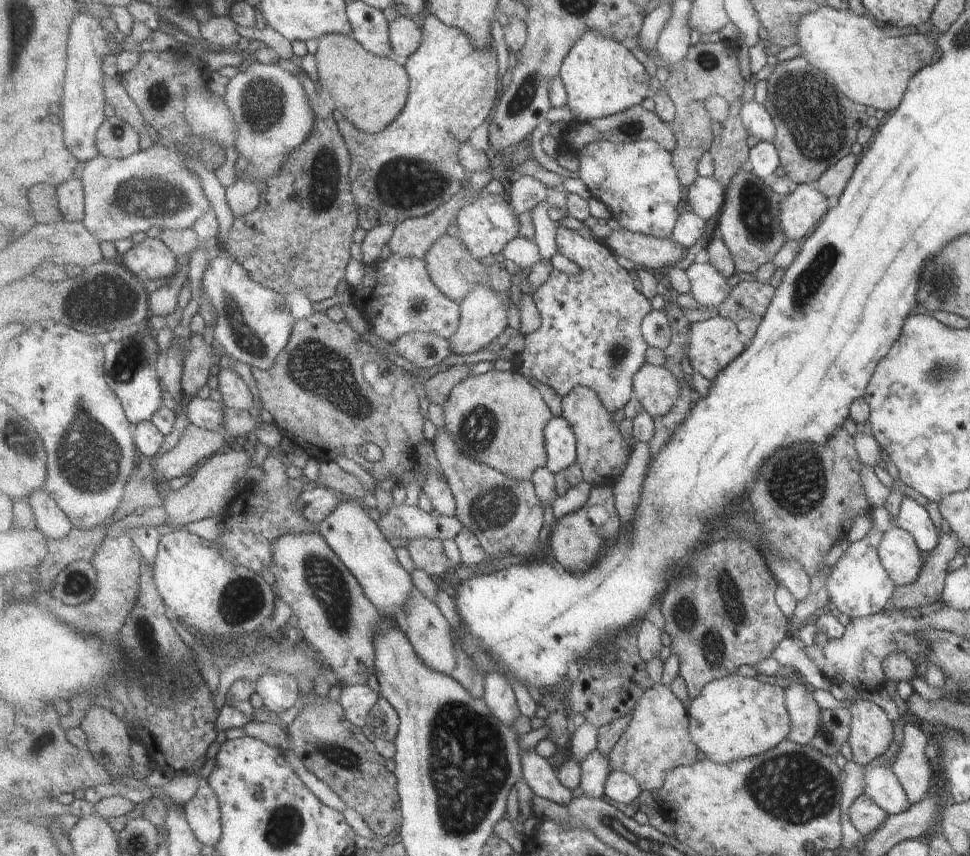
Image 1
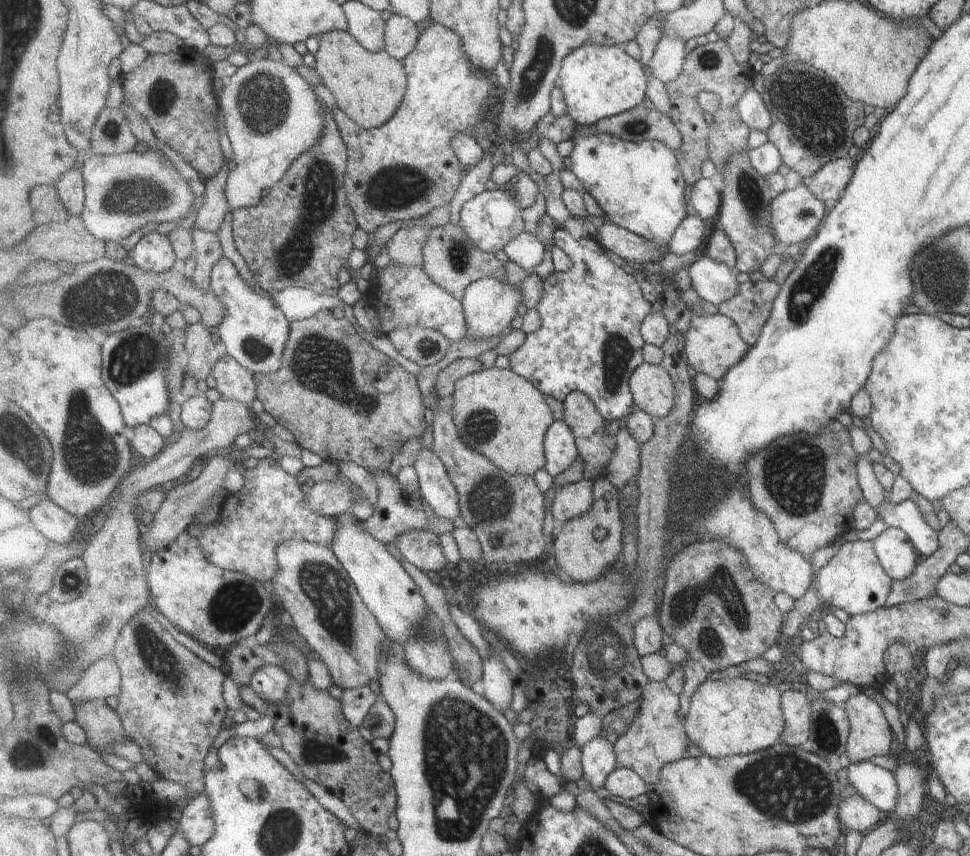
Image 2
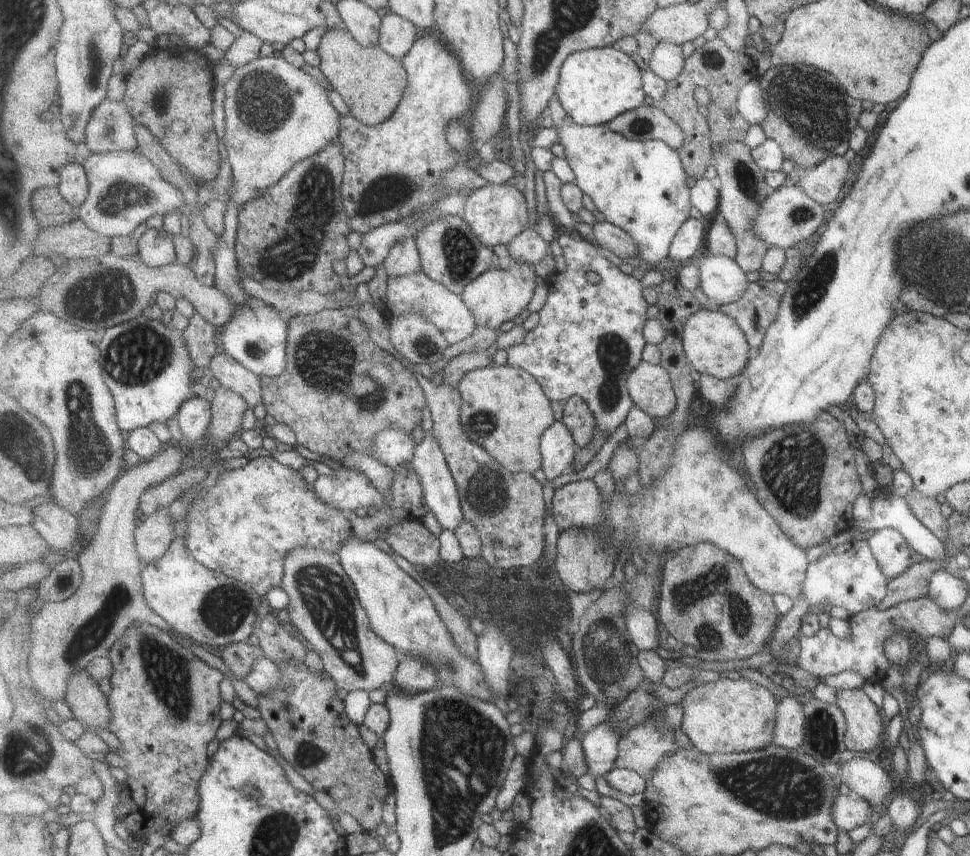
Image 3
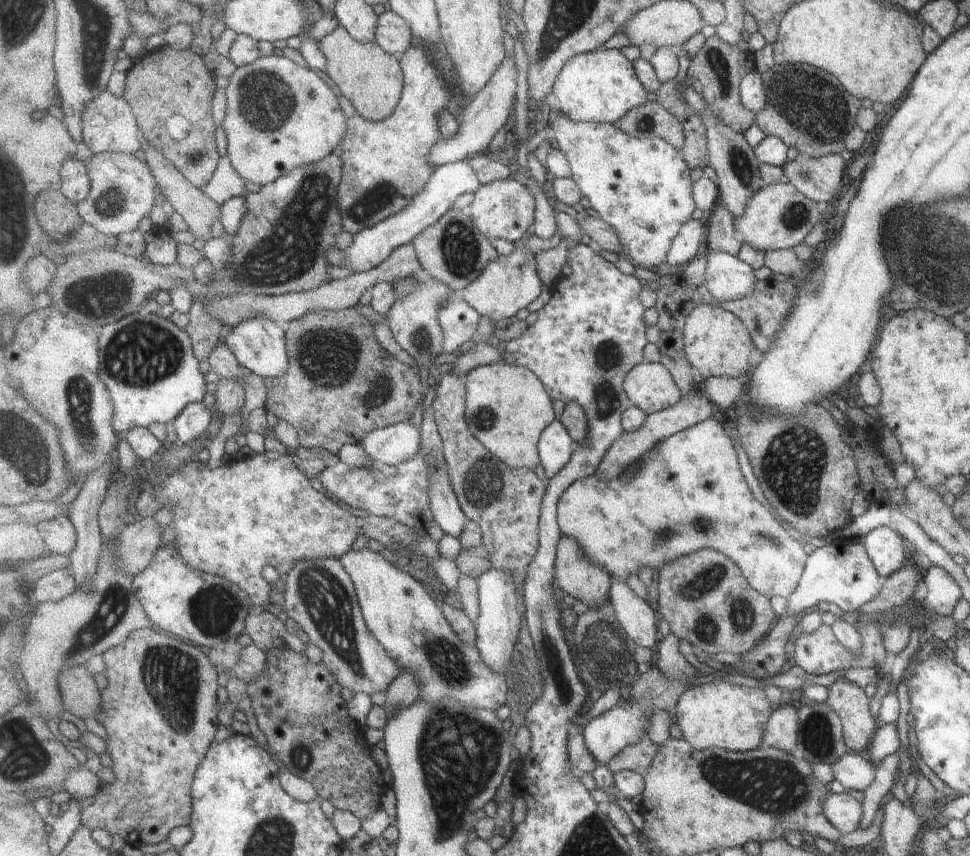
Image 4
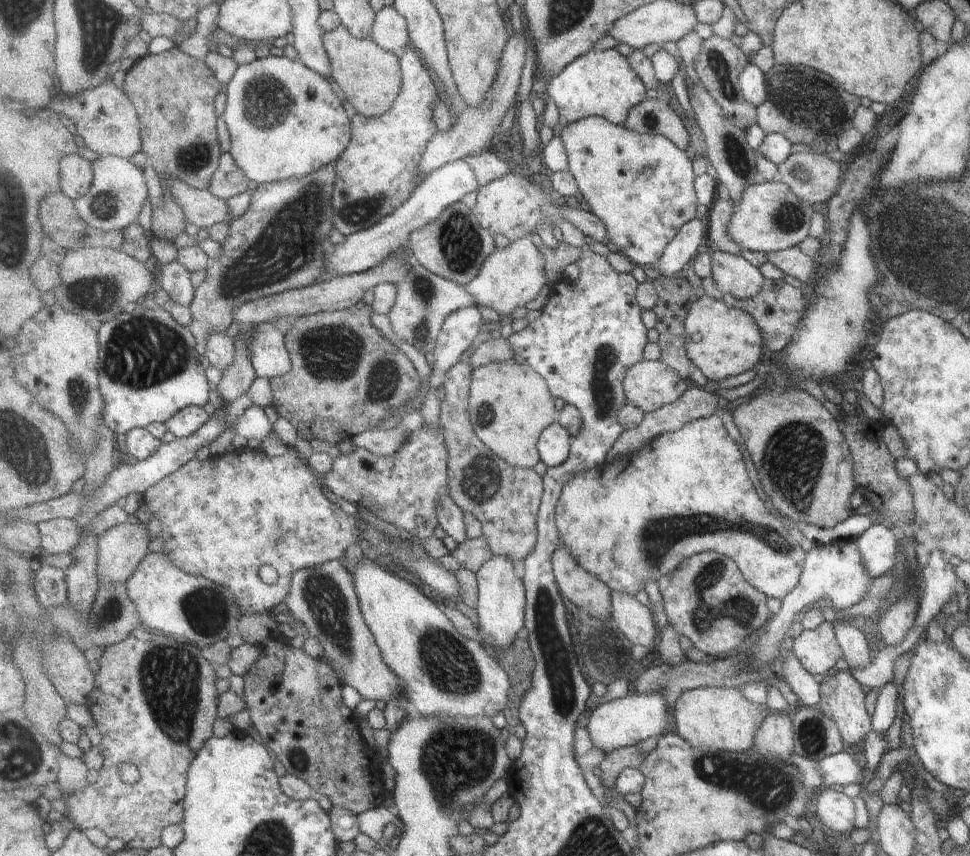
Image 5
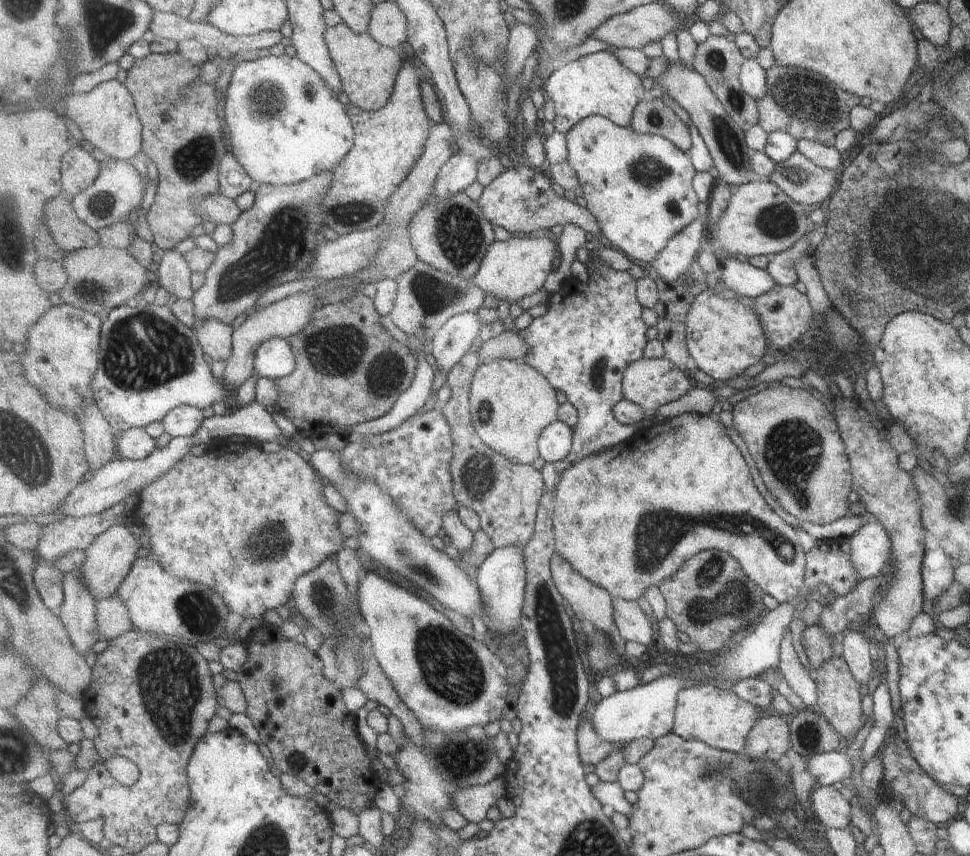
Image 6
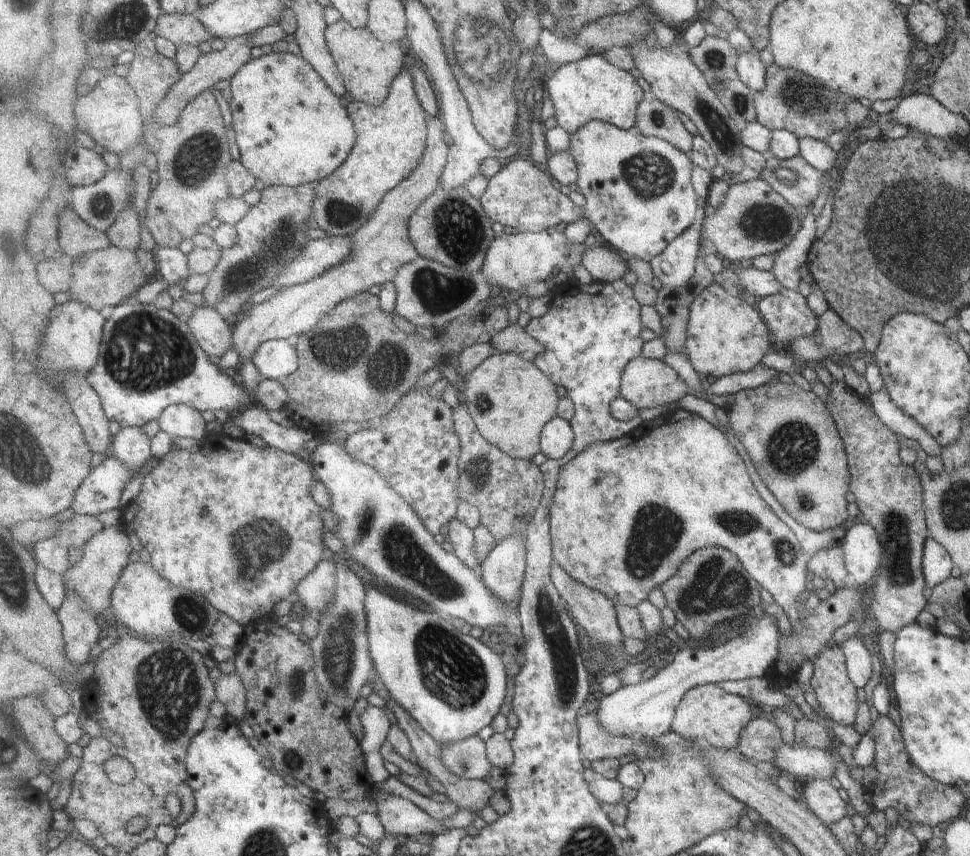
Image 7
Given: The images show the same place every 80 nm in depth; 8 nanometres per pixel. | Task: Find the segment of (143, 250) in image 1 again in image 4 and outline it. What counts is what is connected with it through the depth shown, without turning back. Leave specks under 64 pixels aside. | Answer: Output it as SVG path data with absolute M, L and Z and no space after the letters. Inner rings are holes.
M154 227L145 233L147 250L145 255L153 265L161 267L172 265L178 259L178 244L175 234L166 227Z

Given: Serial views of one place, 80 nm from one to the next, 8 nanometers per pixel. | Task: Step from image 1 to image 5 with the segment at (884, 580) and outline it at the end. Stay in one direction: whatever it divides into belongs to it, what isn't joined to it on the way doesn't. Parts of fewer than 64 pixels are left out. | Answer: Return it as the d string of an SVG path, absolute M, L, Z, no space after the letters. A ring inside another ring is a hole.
M840 539L827 544L813 544L813 548L806 553L805 565L802 567L798 585L781 600L779 611L770 618L767 627L760 632L757 650L751 652L753 668L758 671L763 666L771 666L778 660L778 657L782 656L780 643L786 637L789 625L804 610L810 608L812 602L824 600L832 604L835 609L845 610L845 608L857 604L869 592L869 586L873 580L874 578L867 574L865 566L861 562L853 539Z

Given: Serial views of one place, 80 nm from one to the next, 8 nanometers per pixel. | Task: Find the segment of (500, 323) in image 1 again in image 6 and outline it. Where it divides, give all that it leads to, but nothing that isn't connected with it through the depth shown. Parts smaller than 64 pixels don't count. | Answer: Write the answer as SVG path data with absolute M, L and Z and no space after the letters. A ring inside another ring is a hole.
M542 236L535 238L510 238L506 242L495 242L487 252L479 273L474 277L475 286L485 292L485 296L495 296L498 301L516 303L527 296L539 292L547 280L547 275L557 267L560 258L557 238Z

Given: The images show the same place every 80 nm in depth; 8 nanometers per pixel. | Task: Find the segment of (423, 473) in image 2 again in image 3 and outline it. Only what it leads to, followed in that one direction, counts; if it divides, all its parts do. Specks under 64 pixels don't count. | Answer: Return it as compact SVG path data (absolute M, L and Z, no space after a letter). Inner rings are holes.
M433 431L430 435L424 436L417 446L415 458L413 458L411 465L417 470L419 480L423 482L425 501L433 516L437 518L437 521L444 530L455 532L466 519L460 502L459 490L457 489L451 470L447 465L443 448L441 448L441 444L437 442Z

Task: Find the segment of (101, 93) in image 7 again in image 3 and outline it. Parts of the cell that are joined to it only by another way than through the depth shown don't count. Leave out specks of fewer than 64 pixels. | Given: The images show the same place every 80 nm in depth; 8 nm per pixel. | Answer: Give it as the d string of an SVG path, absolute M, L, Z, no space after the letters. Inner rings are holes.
M111 98L94 110L87 124L87 146L93 152L132 151L138 146L134 115Z

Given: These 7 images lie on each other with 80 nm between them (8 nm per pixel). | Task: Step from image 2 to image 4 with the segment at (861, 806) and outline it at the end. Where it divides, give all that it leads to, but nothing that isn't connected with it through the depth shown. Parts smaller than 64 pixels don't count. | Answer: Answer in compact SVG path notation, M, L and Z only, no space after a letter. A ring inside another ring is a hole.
M829 792L823 798L822 811L827 822L830 822L842 836L858 829L862 817L860 803L846 792L841 794Z

